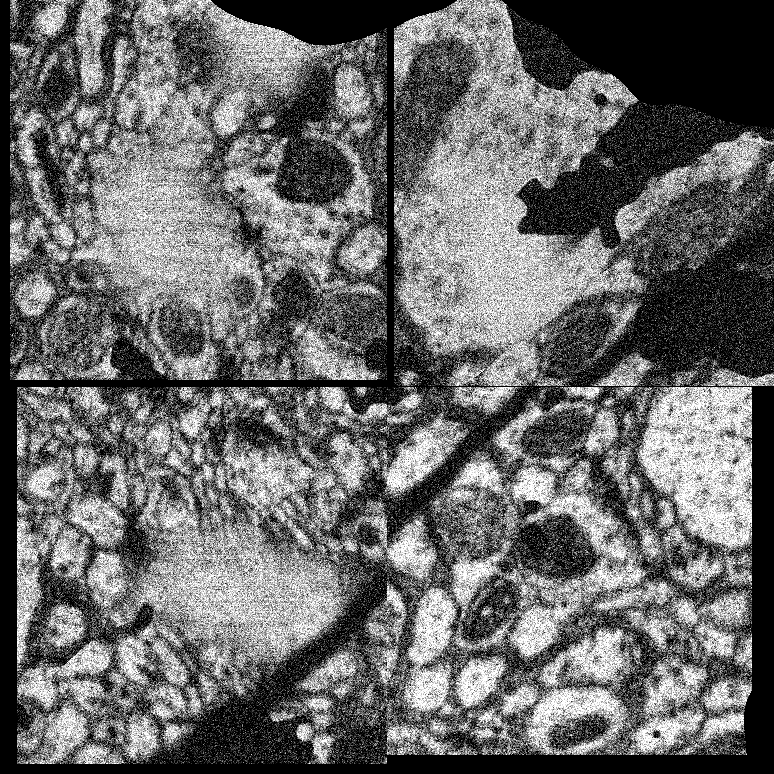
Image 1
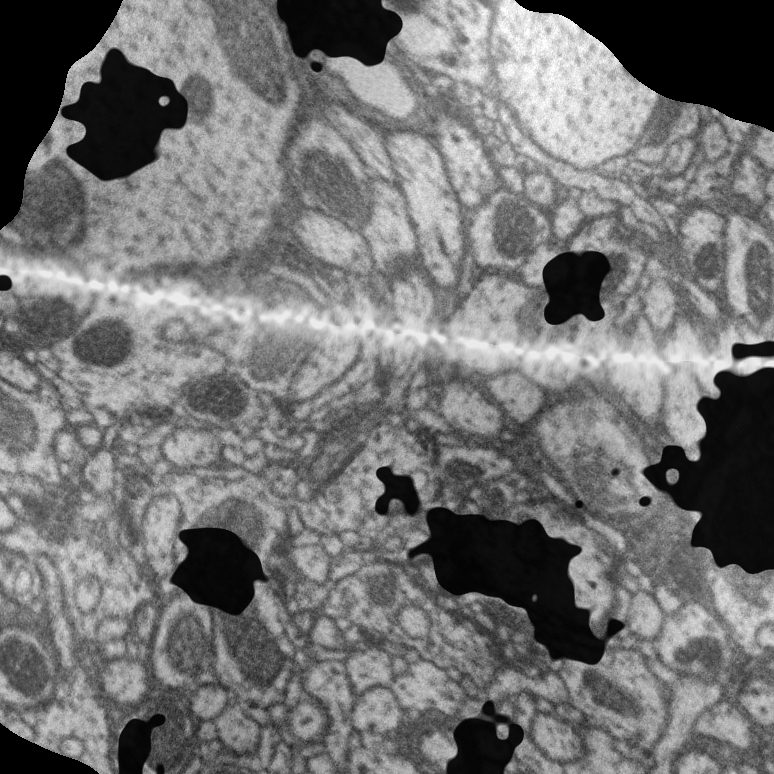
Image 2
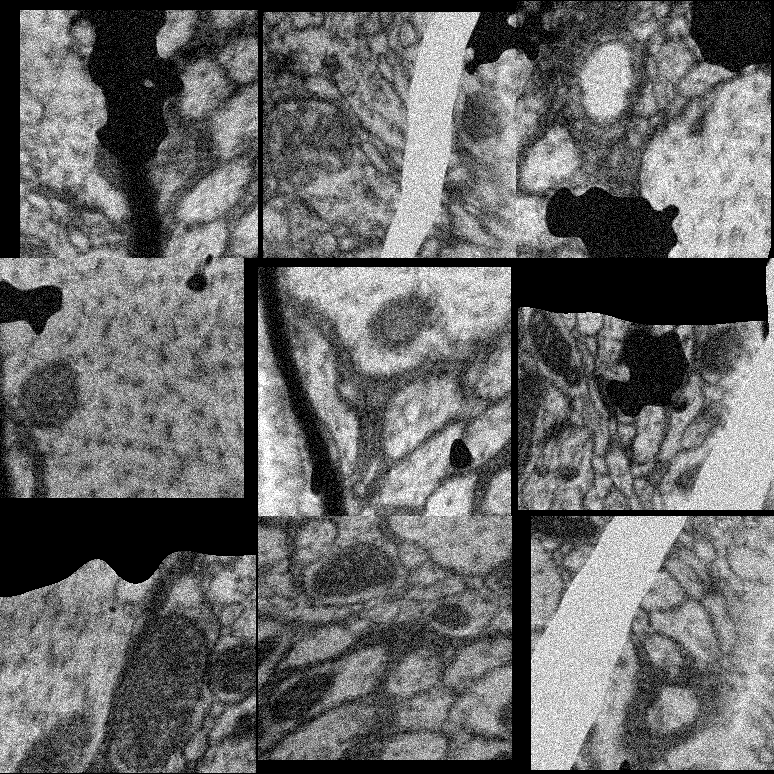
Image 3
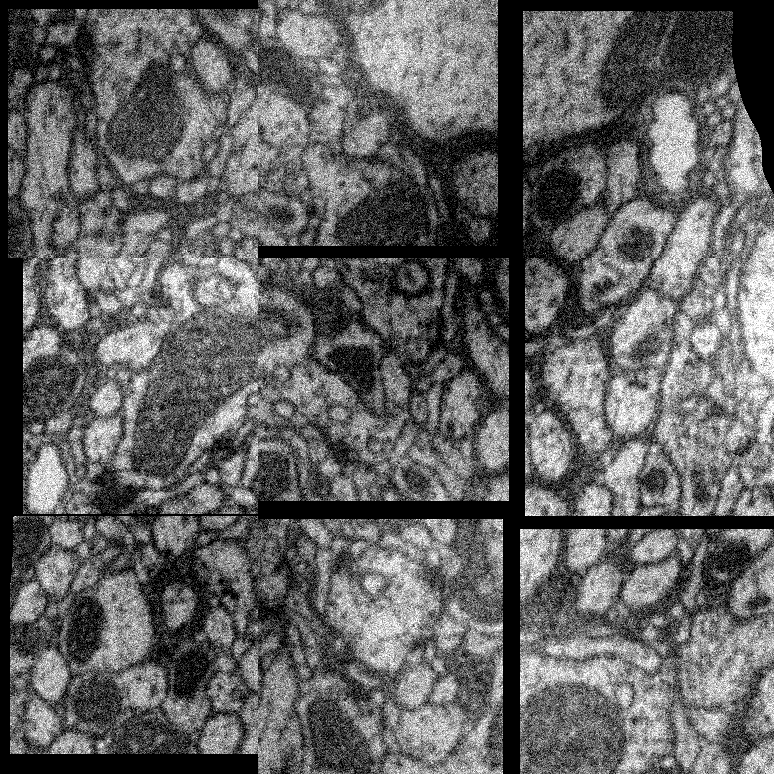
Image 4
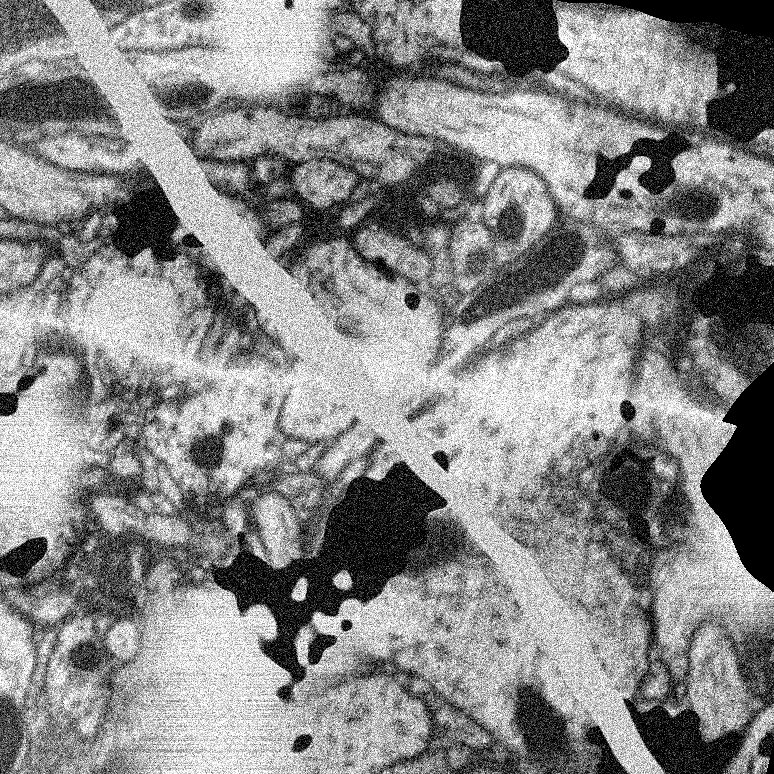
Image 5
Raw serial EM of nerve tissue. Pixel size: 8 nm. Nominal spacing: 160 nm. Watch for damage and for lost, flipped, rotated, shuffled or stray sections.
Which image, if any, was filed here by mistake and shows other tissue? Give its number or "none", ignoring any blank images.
5

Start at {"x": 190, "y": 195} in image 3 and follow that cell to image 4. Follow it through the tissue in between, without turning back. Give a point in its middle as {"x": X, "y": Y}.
{"x": 586, "y": 545}

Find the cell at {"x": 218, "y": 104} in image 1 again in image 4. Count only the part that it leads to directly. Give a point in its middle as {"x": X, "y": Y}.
{"x": 212, "y": 64}

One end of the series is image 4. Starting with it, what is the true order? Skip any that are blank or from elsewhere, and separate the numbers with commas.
4, 2, 1, 3

